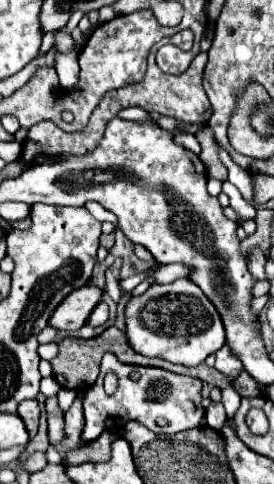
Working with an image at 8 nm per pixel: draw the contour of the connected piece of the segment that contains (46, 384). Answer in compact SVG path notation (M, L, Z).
M43 377L43 379L41 379L41 393L43 393L45 397L55 397L59 389L61 389L61 387L59 387L59 383L57 383L53 377Z

